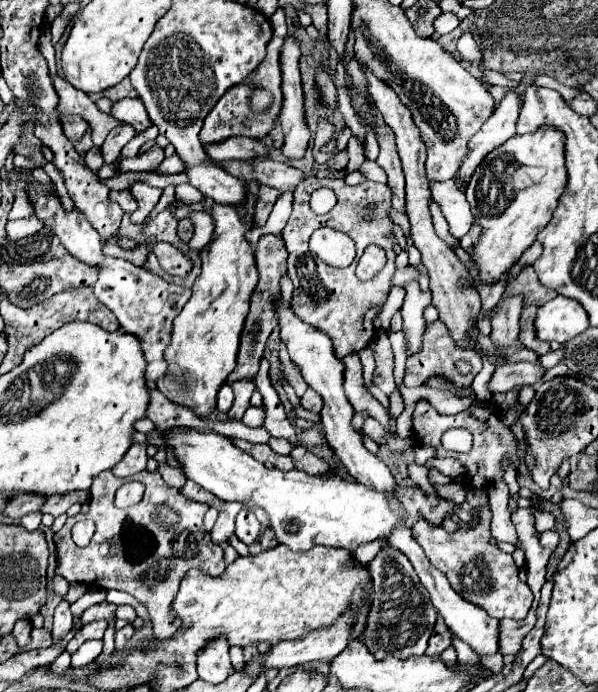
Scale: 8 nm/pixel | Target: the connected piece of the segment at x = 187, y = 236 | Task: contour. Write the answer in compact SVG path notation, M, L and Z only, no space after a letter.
M182 219L182 221L178 223L178 235L180 235L180 239L182 239L184 243L188 243L188 241L192 239L192 235L194 235L194 225L192 225L190 219Z

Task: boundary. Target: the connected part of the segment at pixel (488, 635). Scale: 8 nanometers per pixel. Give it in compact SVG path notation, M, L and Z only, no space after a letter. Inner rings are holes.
M398 527L398 529L394 529L394 533L390 535L388 541L390 541L394 547L398 547L400 551L404 551L404 553L408 555L410 563L412 563L414 569L416 569L416 575L418 575L420 583L422 583L422 585L428 589L428 593L430 593L432 605L434 605L436 611L444 617L446 627L448 627L454 635L458 635L462 641L466 641L478 655L492 655L494 651L498 651L498 619L488 617L488 613L486 613L484 609L480 609L480 607L476 607L476 605L464 601L464 599L448 585L448 579L446 579L438 569L434 569L434 567L430 565L430 561L426 559L424 551L420 549L420 545L412 539L412 531L406 529L406 527Z

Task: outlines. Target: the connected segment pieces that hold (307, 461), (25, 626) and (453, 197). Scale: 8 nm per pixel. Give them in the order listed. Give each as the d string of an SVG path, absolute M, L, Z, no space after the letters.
M294 447L290 451L290 457L294 461L294 469L300 469L308 475L322 475L328 471L328 465L316 455L312 455L306 447Z
M20 619L14 625L12 635L20 647L27 645L30 642L30 634L33 627L30 620Z
M454 179L444 182L430 182L432 197L442 207L442 213L450 225L450 235L456 239L462 239L474 221L470 205L466 201L464 191L460 191L454 183Z

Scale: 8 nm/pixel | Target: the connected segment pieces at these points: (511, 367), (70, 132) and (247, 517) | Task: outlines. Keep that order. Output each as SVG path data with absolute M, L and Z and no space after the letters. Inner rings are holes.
M508 363L508 367L502 367L494 371L490 383L488 383L488 391L496 393L496 391L510 391L512 387L522 387L522 385L534 385L536 381L540 381L540 377L544 375L544 369L538 363Z
M62 117L60 121L62 121L62 127L64 127L64 135L70 141L80 139L88 131L88 127L90 127L82 117Z
M239 512L235 521L235 534L242 542L247 545L256 542L261 530L261 524L252 512Z

